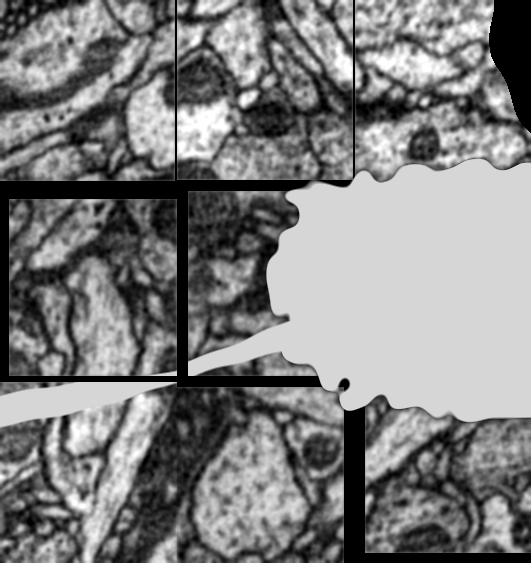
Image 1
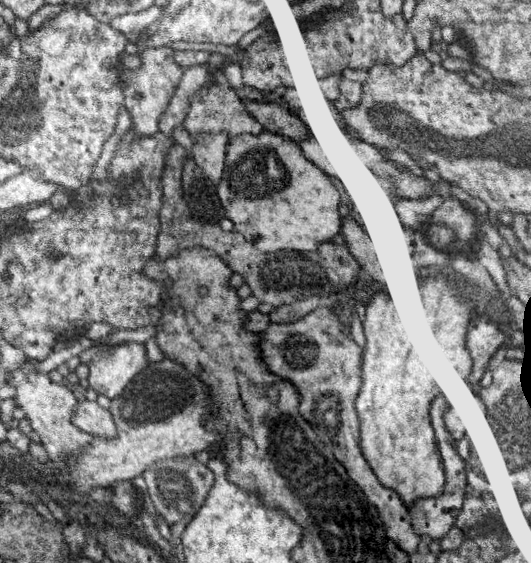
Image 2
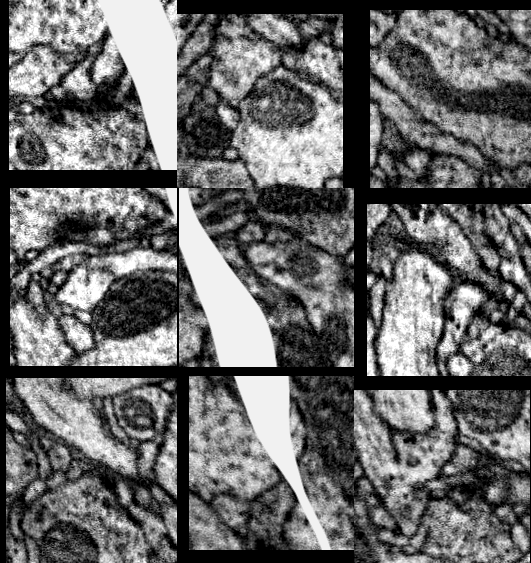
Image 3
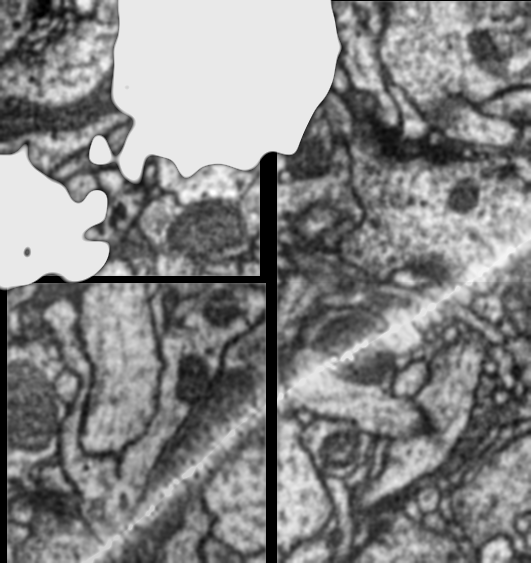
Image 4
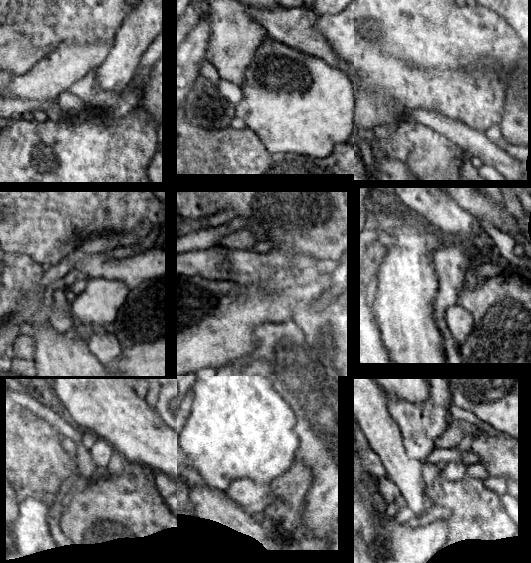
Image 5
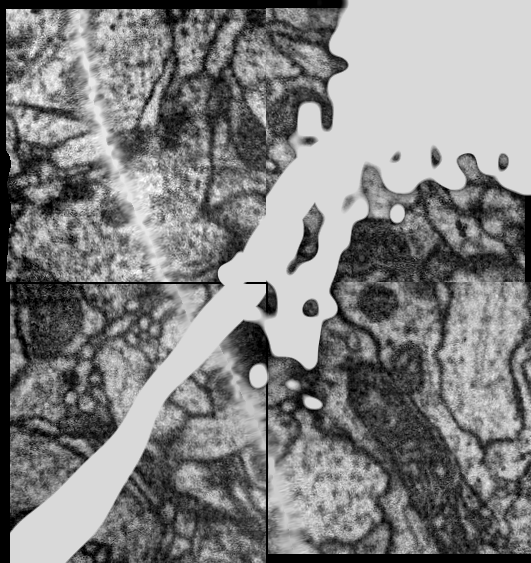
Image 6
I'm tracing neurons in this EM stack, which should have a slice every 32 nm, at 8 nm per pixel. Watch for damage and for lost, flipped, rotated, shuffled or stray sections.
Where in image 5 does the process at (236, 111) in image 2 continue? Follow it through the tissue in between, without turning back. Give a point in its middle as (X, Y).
(232, 30)

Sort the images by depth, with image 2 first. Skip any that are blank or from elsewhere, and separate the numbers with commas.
2, 6, 4, 3, 1, 5

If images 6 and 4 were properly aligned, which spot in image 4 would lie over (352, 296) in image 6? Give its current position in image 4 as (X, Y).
(245, 303)

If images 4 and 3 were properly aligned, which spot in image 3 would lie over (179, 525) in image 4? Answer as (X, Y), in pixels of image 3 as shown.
(324, 470)

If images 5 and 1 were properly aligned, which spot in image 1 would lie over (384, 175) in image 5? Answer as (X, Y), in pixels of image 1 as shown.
(106, 205)

